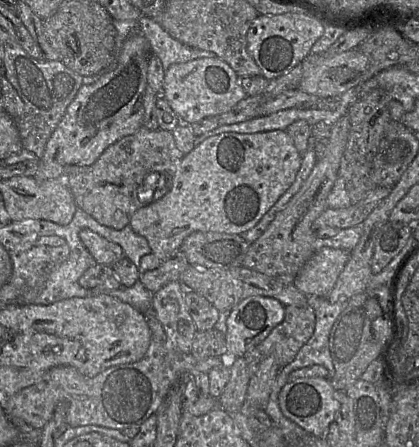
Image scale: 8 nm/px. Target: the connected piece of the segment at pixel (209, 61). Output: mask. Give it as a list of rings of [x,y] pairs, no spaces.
[[[218,57],[199,58],[175,63],[165,71],[162,95],[182,124],[192,126],[209,118],[218,118],[229,112],[247,97],[240,78],[231,67]]]

